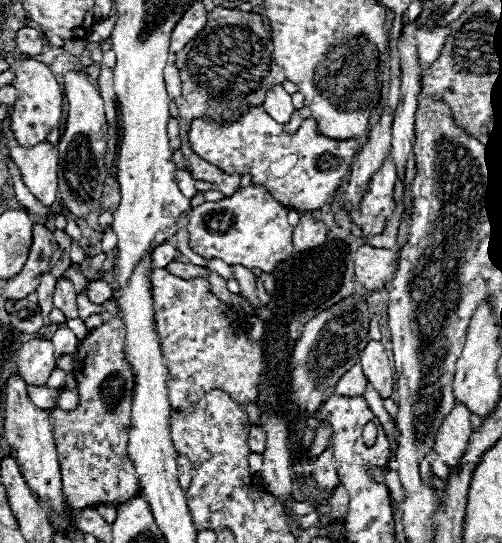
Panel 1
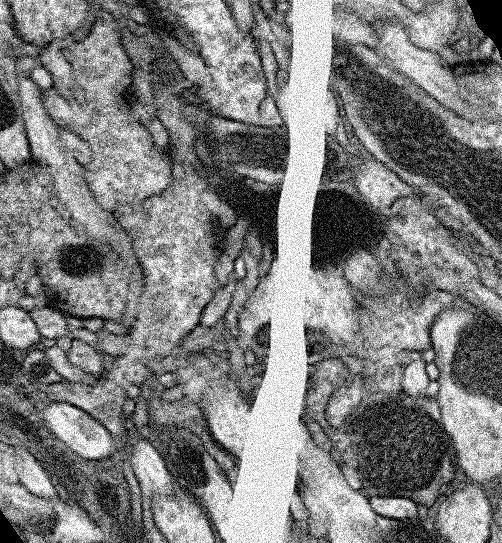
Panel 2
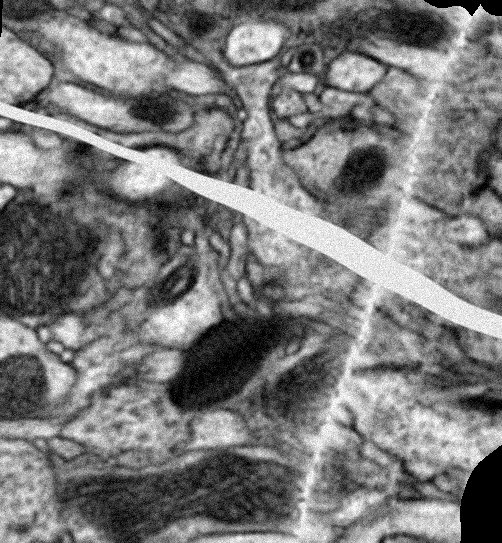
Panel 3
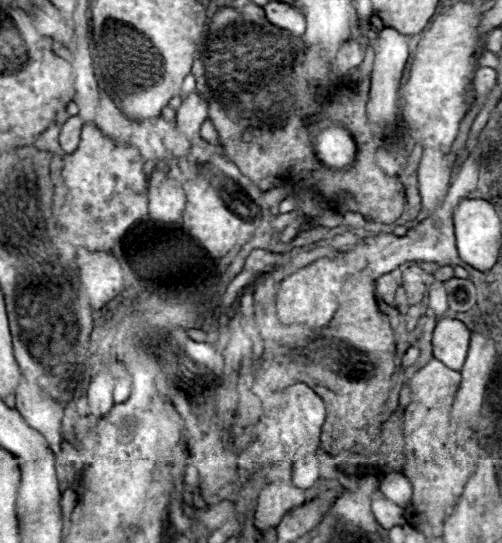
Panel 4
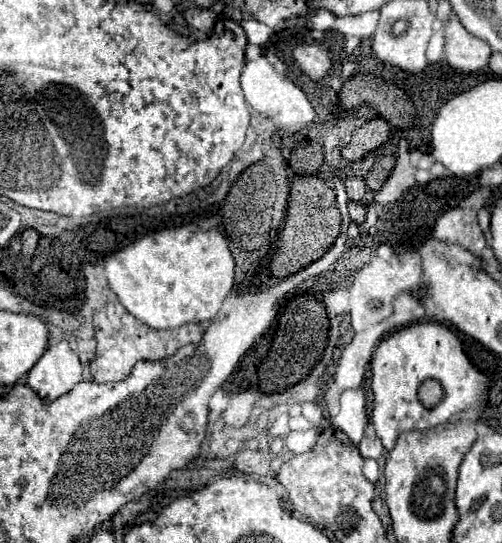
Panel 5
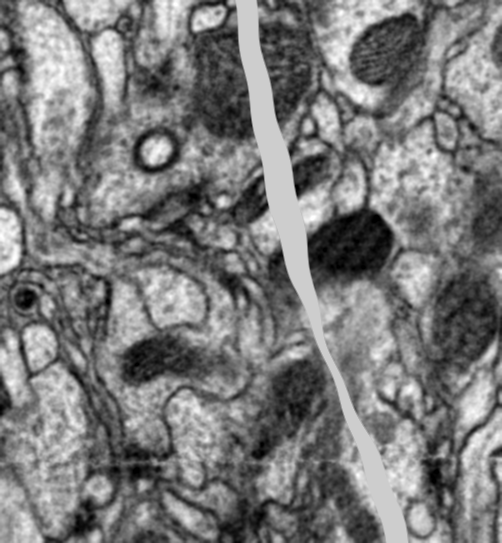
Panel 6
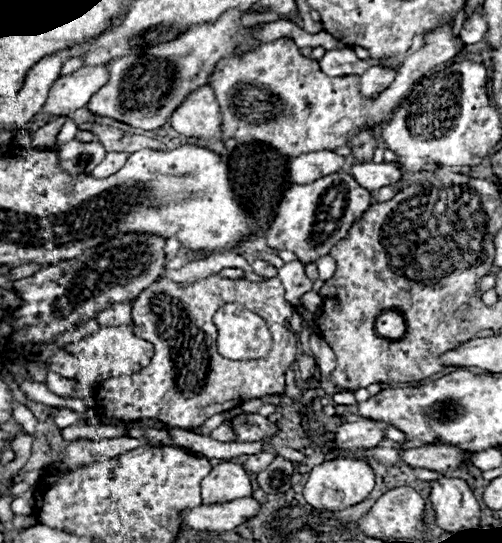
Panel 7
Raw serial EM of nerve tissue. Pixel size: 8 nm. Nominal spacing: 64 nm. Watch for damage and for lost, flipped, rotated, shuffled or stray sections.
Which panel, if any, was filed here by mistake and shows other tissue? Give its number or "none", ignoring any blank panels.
5

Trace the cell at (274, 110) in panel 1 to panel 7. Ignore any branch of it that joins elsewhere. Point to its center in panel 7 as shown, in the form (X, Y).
(369, 176)

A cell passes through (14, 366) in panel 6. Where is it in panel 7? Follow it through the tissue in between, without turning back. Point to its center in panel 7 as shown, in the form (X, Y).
(213, 519)

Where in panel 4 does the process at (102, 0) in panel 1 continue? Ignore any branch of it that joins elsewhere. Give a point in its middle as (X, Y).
(361, 3)

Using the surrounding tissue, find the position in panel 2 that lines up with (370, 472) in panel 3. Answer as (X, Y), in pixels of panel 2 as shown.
(282, 47)

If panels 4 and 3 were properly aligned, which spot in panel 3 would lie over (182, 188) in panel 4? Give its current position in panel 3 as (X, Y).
(144, 348)

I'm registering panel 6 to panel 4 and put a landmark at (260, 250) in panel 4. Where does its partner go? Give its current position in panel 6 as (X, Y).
(228, 253)

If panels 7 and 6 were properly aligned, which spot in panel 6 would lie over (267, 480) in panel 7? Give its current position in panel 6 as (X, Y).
(29, 308)

